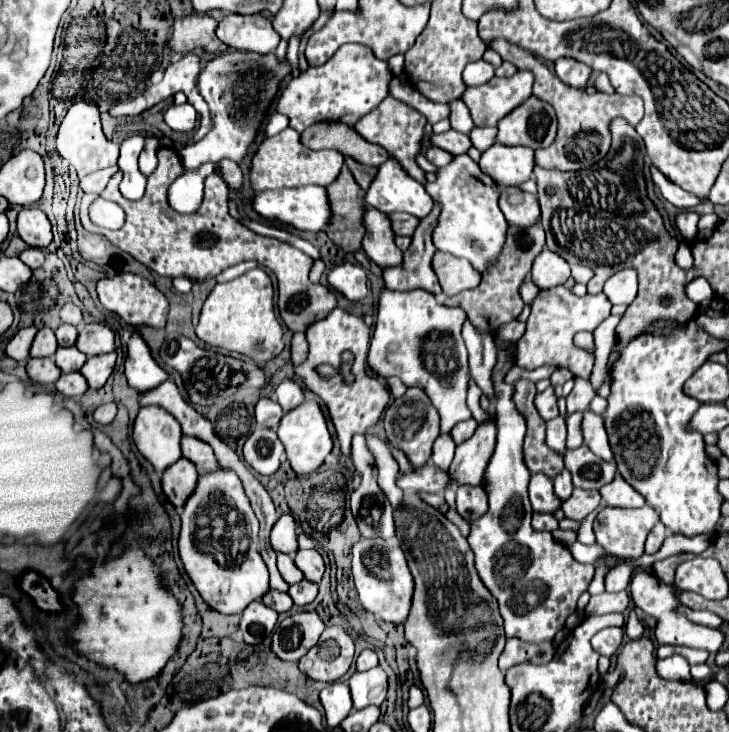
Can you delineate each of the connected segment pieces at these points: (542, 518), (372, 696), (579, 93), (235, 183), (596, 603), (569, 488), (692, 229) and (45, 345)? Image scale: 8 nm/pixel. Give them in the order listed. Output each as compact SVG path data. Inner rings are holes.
M534 513L532 527L536 527L538 531L554 531L558 529L558 519L552 513Z
M376 667L364 673L354 673L348 685L350 685L354 707L364 709L368 705L382 705L382 701L386 699L388 677L380 667Z
M496 39L490 43L490 47L494 51L500 53L500 57L504 61L512 61L520 71L532 71L536 81L534 81L534 95L548 101L558 115L558 135L554 139L554 143L546 149L538 149L536 151L536 165L544 167L544 169L558 169L558 171L578 171L584 167L590 167L592 163L596 163L600 157L604 157L610 149L610 121L616 117L622 117L630 123L638 123L644 117L644 105L640 101L640 97L632 95L632 97L624 97L618 93L594 93L588 95L584 89L572 89L568 85L564 85L550 69L544 61L540 61L538 57L534 57L532 53L504 41L504 39Z
M222 159L218 165L220 165L220 175L224 177L226 185L234 191L240 191L242 185L244 185L244 175L242 175L240 167L234 161L228 161L228 159Z
M604 591L602 595L590 597L585 608L586 615L604 615L604 613L624 613L628 609L630 595L624 593L608 593ZM598 609L598 611L596 611Z
M562 469L562 471L554 477L554 491L556 491L556 495L558 495L562 501L566 501L566 499L572 495L574 485L572 485L572 475L568 473L568 469Z
M682 211L678 217L676 217L676 225L682 233L682 237L686 241L692 241L696 235L698 235L698 215L692 213L692 211Z
M42 327L32 343L30 349L30 357L52 357L56 353L56 337L54 331L50 327Z

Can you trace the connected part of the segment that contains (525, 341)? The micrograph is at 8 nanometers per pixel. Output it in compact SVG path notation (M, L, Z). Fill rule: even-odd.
M564 287L540 291L538 297L530 303L530 317L526 323L526 333L518 341L516 365L522 369L538 369L542 365L566 367L576 377L590 379L594 355L588 353L586 349L576 347L574 335L578 331L594 331L596 325L610 315L610 309L612 309L612 303L608 301L604 293L576 297L570 289L564 289Z

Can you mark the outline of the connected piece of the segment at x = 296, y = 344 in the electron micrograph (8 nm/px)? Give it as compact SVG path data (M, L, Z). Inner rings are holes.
M294 333L294 339L292 339L292 363L300 365L300 363L306 361L306 357L308 357L306 335L304 333Z

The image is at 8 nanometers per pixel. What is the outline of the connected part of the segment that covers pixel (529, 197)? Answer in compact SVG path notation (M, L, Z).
M504 187L500 193L500 211L504 213L508 225L528 227L538 221L540 207L532 193L524 193L518 187Z

